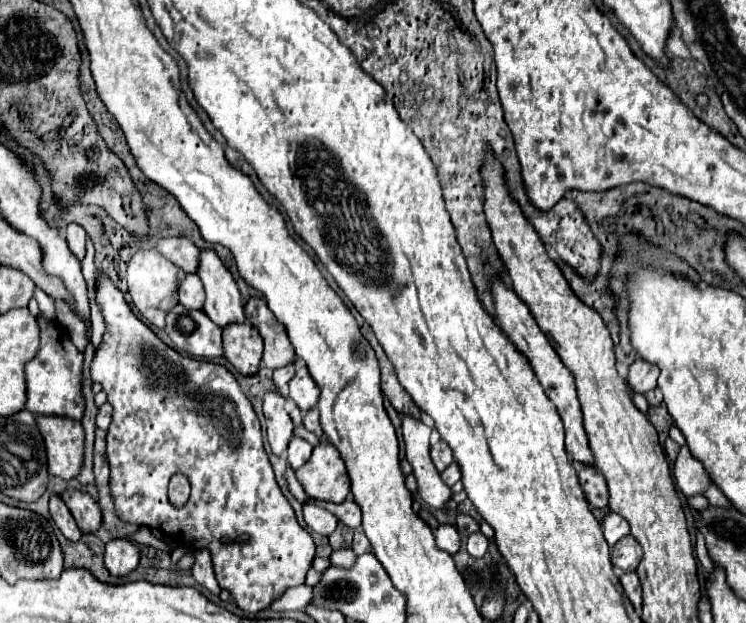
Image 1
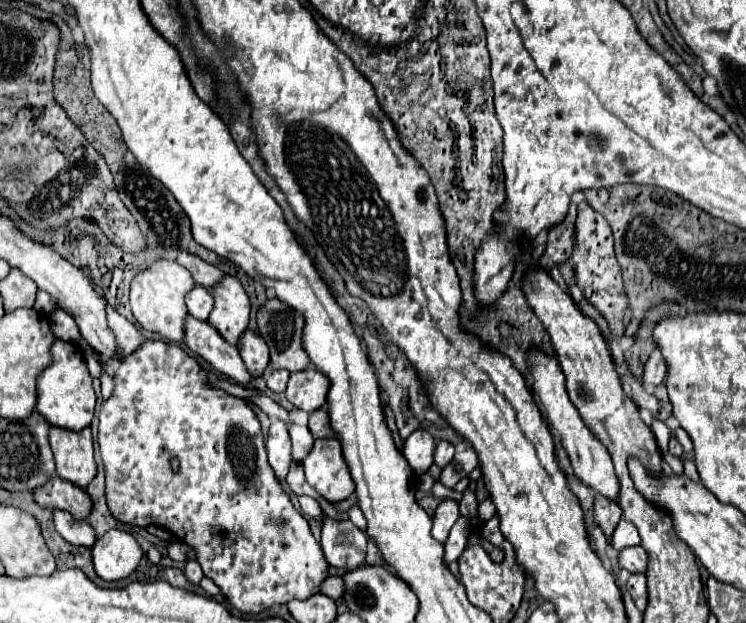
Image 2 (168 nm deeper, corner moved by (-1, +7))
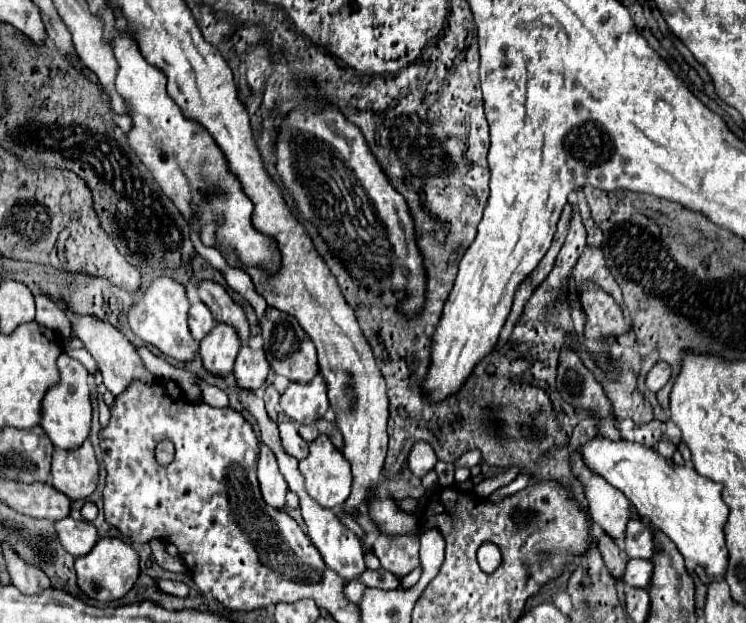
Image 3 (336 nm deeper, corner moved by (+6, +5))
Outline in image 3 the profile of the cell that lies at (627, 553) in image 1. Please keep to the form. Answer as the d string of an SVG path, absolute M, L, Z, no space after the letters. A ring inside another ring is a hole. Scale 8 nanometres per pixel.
M632 558L626 564L622 580L628 586L646 588L648 582L650 582L650 576L652 576L652 562L650 560L642 560L642 558Z

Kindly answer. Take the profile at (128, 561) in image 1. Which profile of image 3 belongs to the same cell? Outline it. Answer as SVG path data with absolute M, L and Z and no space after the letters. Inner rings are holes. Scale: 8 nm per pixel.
M100 538L96 546L90 550L90 554L76 558L76 574L78 574L80 588L84 594L88 594L90 598L102 604L110 600L118 600L134 586L140 574L138 562L140 562L138 554L130 544L122 542L120 538Z

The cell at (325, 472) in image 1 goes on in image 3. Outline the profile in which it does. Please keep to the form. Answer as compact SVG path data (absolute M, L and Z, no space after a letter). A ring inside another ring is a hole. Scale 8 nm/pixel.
M320 434L310 444L310 454L304 460L300 460L300 474L304 476L304 484L306 484L308 494L324 508L338 508L350 496L350 484L352 484L350 462L344 458L344 454L324 434Z

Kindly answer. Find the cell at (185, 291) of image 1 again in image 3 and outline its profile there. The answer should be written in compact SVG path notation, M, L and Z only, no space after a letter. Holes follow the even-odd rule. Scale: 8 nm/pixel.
M194 302L190 306L188 312L188 326L192 332L192 338L200 342L200 338L204 338L204 334L214 326L214 318L208 310L208 306L204 306L204 302Z

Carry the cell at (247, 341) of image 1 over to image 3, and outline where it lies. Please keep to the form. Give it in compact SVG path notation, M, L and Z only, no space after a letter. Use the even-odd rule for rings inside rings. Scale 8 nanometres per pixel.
M248 344L240 348L240 354L234 364L234 374L240 380L242 388L260 390L268 378L268 362L262 350L252 350Z

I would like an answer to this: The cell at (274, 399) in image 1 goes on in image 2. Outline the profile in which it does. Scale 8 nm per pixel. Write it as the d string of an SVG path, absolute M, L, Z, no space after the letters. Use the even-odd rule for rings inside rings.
M283 420L271 422L271 430L265 446L267 446L269 464L275 470L275 478L279 482L285 482L291 464L291 438L287 434L287 424Z

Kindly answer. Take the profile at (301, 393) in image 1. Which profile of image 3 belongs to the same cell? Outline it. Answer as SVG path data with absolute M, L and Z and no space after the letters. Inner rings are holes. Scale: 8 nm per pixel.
M316 374L310 382L290 382L280 396L280 406L288 418L298 424L310 424L322 418L330 406L326 396L326 382Z

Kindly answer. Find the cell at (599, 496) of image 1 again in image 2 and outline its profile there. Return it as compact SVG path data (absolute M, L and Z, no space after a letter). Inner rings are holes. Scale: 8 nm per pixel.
M595 494L595 506L593 506L593 514L595 514L595 522L599 524L599 528L603 530L607 542L611 544L611 532L615 532L615 524L619 524L621 518L621 508L617 504L613 504L611 500L607 502L605 496Z

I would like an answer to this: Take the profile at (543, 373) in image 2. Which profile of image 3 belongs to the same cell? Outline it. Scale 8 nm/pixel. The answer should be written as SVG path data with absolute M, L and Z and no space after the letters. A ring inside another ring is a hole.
M580 446L570 452L570 468L572 468L572 474L584 486L584 494L586 494L594 524L598 524L614 540L624 538L624 526L630 520L628 498L618 488L612 488L612 484L608 484L602 476L594 474L586 466L580 454Z

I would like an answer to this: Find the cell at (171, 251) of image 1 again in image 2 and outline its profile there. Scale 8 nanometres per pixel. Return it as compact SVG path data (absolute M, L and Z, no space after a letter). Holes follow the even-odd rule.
M181 252L179 258L177 258L177 262L191 272L195 284L205 286L209 292L213 292L213 288L217 286L217 282L223 278L223 272L221 272L217 266L207 264L207 262L203 262L201 258L191 256L189 252Z

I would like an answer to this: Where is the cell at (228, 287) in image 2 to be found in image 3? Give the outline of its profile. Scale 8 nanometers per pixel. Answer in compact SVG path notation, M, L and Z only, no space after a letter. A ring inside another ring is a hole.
M226 322L214 324L214 328L200 340L200 356L204 368L214 376L224 376L232 372L236 354L240 350L240 336L236 328Z

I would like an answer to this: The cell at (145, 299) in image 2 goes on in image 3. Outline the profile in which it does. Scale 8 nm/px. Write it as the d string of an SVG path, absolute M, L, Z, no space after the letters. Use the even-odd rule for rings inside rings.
M160 276L156 280L152 280L152 284L144 290L144 294L140 296L140 300L130 306L128 310L128 324L132 328L132 332L136 336L140 336L146 344L156 346L160 352L164 352L166 356L178 360L178 362L190 362L196 358L198 352L198 342L192 338L190 330L188 330L188 296L186 296L186 288L176 282L174 278L168 276Z

